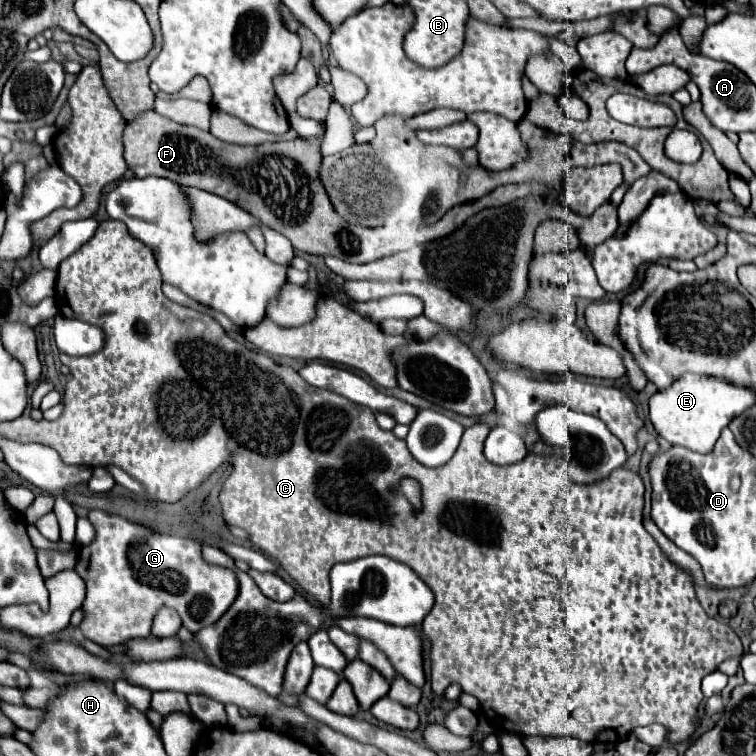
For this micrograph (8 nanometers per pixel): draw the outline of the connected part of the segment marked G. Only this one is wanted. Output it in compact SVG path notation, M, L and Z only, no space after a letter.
M101 509L89 511L89 521L97 529L97 539L91 545L83 547L83 549L91 551L87 569L83 571L83 549L81 549L79 563L77 563L75 571L87 583L87 597L83 603L85 619L79 625L79 629L85 637L93 639L95 643L99 643L103 647L111 647L111 645L121 645L129 639L147 637L151 633L153 615L157 613L157 609L161 605L169 605L169 607L177 609L183 625L191 633L197 633L203 627L215 623L221 617L221 613L225 613L229 609L229 605L233 603L233 599L237 595L235 573L231 569L207 563L201 555L199 541L189 539L189 537L163 535L163 533L157 533L157 531L145 527L145 525L131 523L119 515L111 515L111 513L101 511Z

